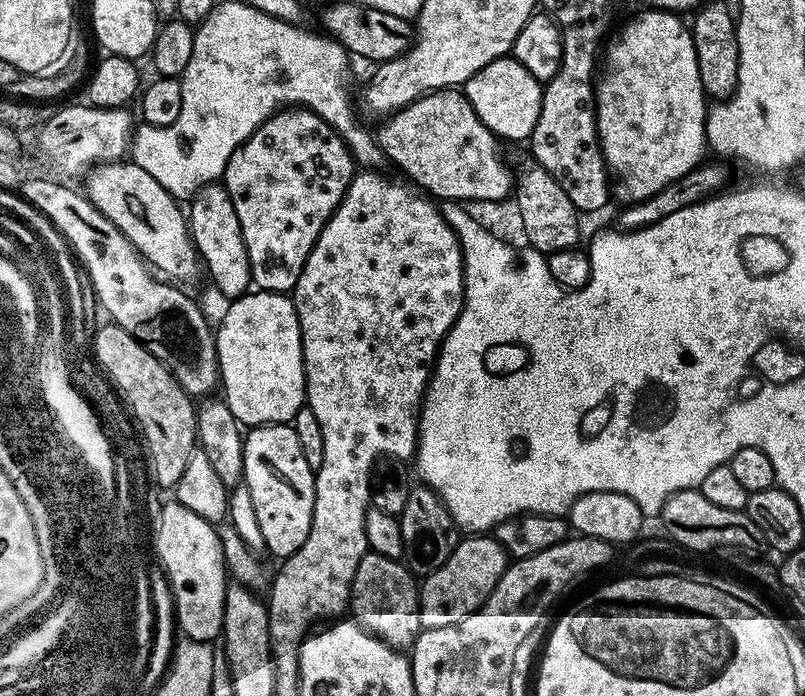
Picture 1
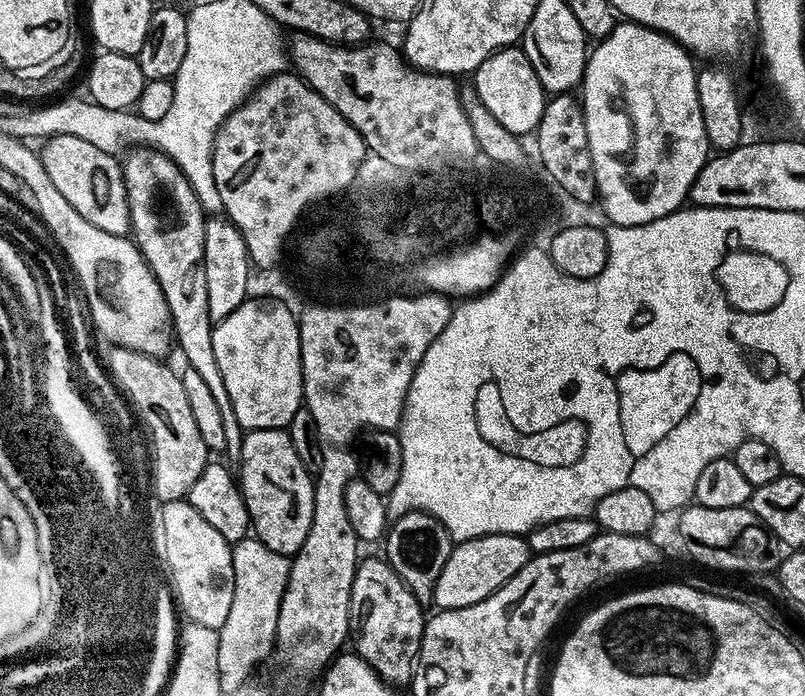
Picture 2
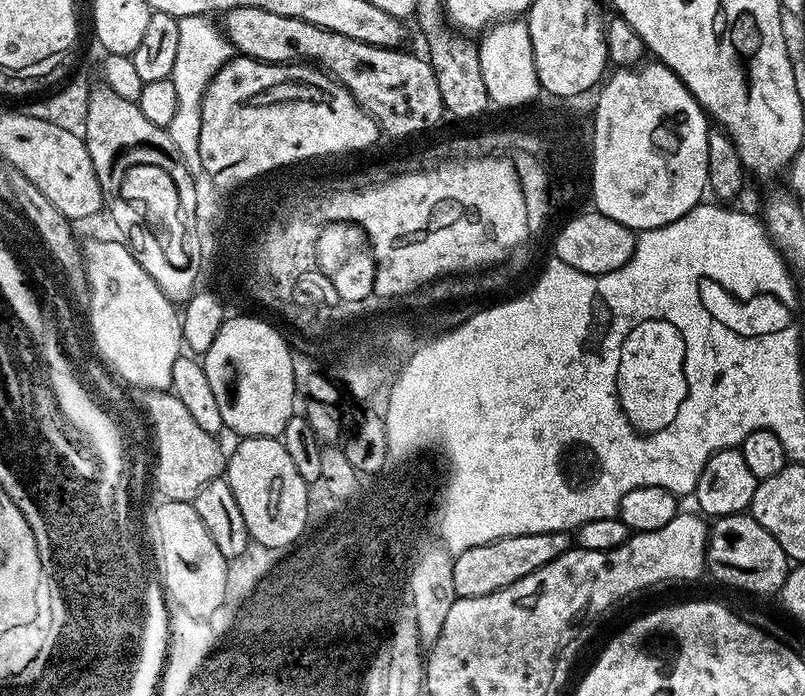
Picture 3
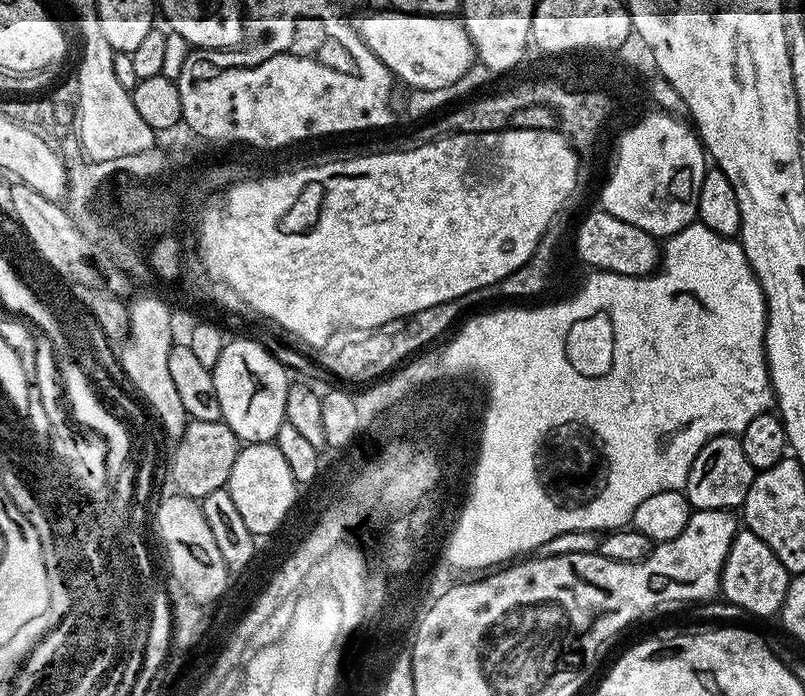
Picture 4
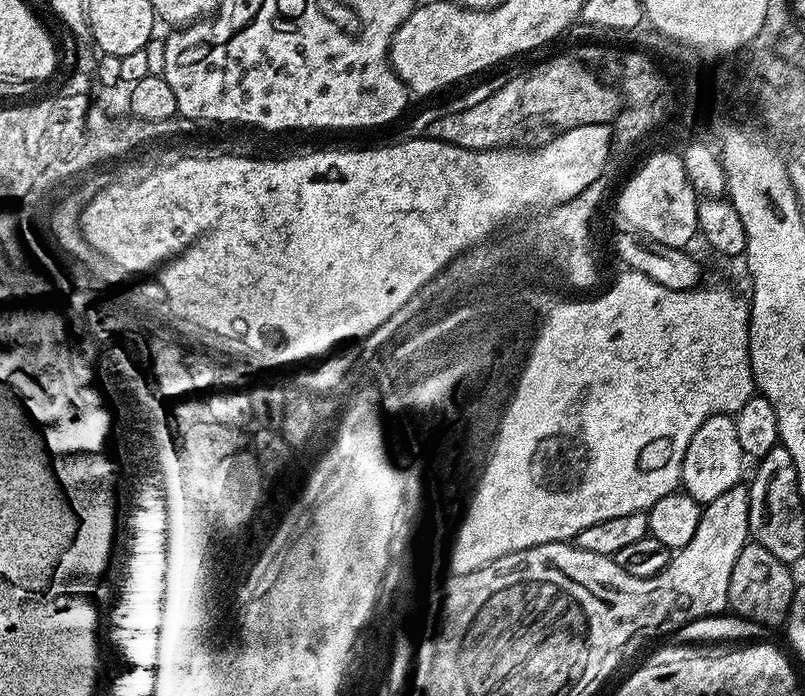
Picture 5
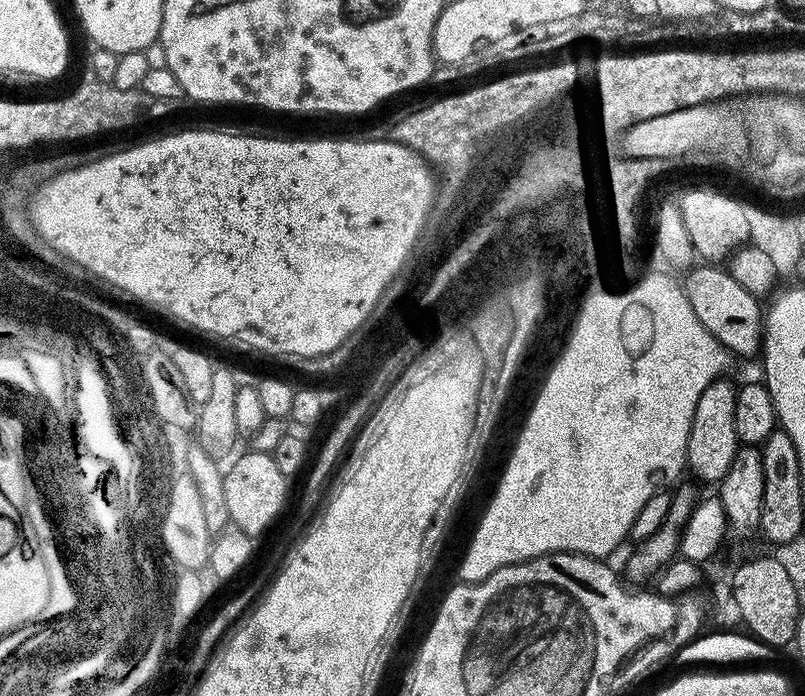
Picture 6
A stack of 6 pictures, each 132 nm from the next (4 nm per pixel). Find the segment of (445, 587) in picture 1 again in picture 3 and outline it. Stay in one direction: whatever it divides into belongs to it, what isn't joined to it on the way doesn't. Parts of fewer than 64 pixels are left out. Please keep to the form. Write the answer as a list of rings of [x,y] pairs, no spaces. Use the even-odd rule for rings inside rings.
[[[543,532],[542,534],[518,534],[486,542],[482,546],[470,546],[470,550],[455,553],[452,561],[454,570],[454,590],[459,598],[478,598],[494,594],[526,574],[534,574],[546,562],[554,562],[573,547],[574,540],[568,532]]]

